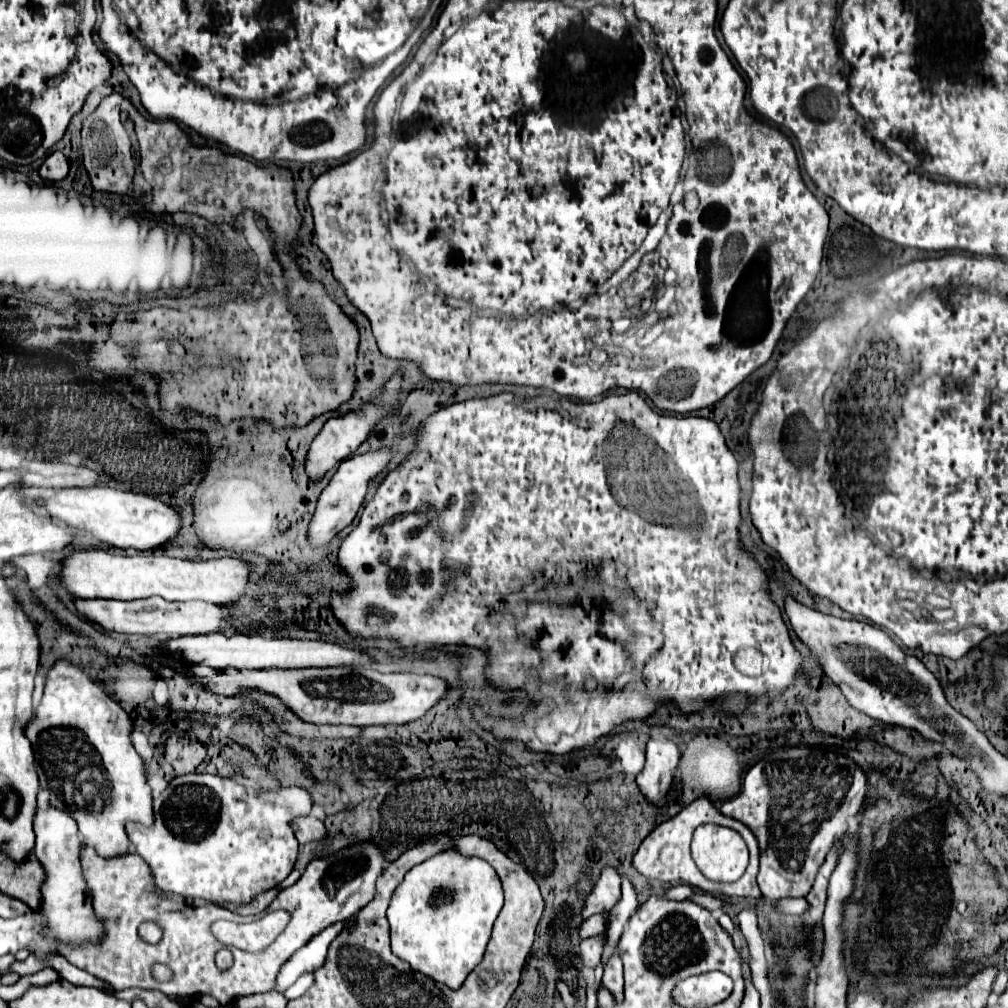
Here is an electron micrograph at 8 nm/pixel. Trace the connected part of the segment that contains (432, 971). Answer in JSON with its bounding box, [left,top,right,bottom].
[387,846,503,990]

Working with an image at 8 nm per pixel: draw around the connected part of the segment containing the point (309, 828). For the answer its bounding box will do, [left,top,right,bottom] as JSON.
[291,816,325,844]

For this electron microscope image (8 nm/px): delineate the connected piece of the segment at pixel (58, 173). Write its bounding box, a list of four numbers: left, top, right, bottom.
[39,152,69,182]

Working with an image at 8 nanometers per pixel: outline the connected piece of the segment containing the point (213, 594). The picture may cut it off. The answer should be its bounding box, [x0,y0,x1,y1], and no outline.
[61,552,255,604]

